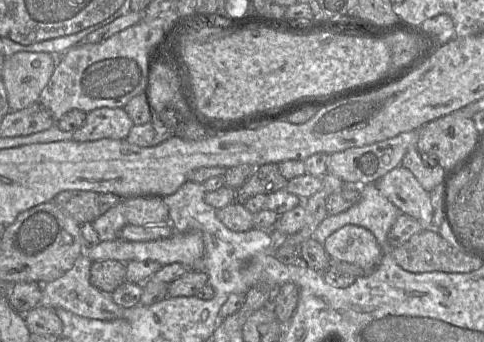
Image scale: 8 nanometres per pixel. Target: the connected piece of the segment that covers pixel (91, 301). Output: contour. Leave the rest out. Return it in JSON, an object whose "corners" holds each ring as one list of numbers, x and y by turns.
{"corners":[[86,254,80,255,73,267,62,277,43,284,40,305,53,310,60,308,77,316,100,320,112,321,122,317,123,308,117,305,107,293,104,293,90,283,90,268,92,262]]}

